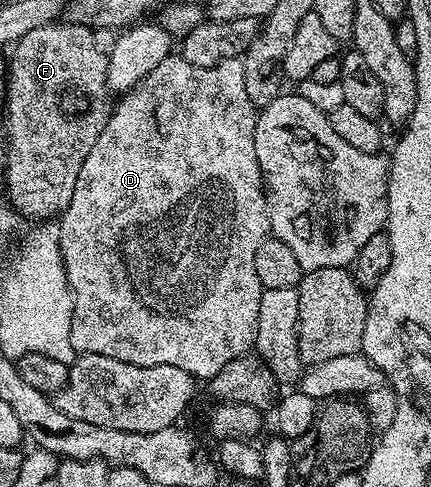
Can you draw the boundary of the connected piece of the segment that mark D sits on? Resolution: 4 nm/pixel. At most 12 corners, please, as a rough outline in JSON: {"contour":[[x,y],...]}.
{"contour":[[241,58],[112,107],[59,244],[78,355],[214,378],[270,237]]}

